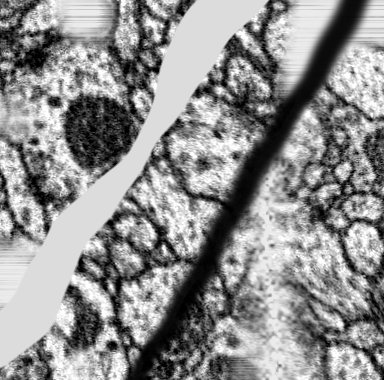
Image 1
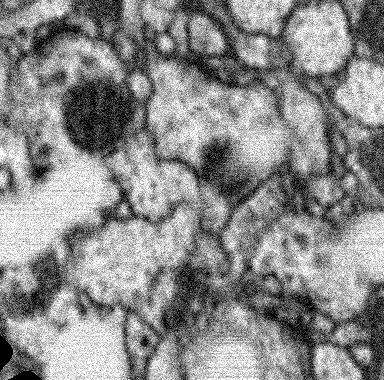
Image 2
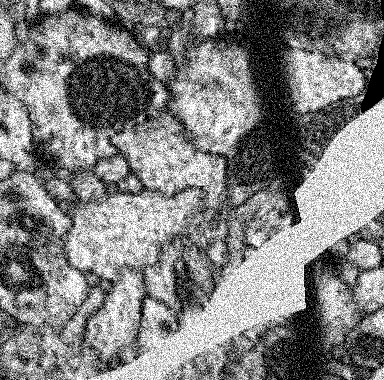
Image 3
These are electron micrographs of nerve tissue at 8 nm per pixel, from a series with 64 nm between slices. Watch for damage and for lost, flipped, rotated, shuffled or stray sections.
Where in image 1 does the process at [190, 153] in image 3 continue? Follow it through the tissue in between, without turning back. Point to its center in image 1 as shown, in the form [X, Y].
[190, 227]

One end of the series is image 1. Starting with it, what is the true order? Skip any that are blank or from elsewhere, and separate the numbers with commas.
1, 2, 3

